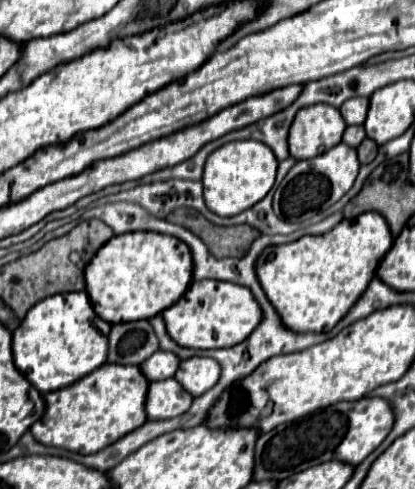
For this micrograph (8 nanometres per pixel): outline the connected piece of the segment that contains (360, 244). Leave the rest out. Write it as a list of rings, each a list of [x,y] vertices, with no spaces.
[[[367,212],[353,220],[341,220],[327,234],[271,246],[261,254],[255,268],[267,298],[287,328],[295,332],[329,332],[365,294],[383,256],[393,248],[393,240],[385,218]]]

